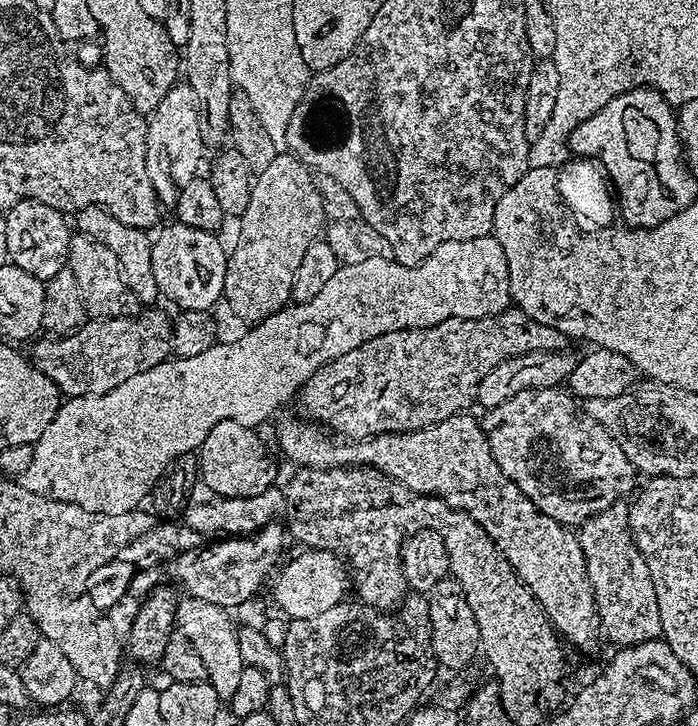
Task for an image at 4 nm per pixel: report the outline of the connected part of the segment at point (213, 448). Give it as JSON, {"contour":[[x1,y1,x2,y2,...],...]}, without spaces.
{"contour":[[223,420,214,426,198,452,198,472,201,481,215,493,228,497,265,495,276,478,272,458,253,428,240,422]]}

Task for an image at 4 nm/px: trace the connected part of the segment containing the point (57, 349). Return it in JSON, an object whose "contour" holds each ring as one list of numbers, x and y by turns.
{"contour":[[144,310,134,316,113,316,111,318,92,318,74,332,57,335,52,340,35,341,36,357,34,363,54,386,60,388,65,397,86,396,93,392,109,392,114,386,122,386,126,378,134,378,142,370,150,370,173,355,172,323,164,312]]}

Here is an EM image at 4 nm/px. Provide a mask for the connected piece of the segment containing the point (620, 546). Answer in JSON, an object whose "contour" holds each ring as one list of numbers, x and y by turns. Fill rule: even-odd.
{"contour":[[617,502,612,507,602,510,596,516,591,516,579,525,578,535,582,554,586,558,587,576,590,578,591,588,595,591,597,617,600,619,603,631,615,647,632,647,645,641,659,639,661,630,661,611,658,610,657,590,650,574,648,558,640,552,634,539,634,520,630,515,630,508,624,502]]}

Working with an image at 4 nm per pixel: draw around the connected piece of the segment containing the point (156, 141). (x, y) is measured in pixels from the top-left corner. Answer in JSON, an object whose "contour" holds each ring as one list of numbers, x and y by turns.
{"contour":[[177,82,150,114,146,134,148,173,161,201,175,201,177,191,184,188,186,182,197,179,199,172,196,171,204,156,204,140,206,129,202,123,198,94,194,94,187,82]]}

